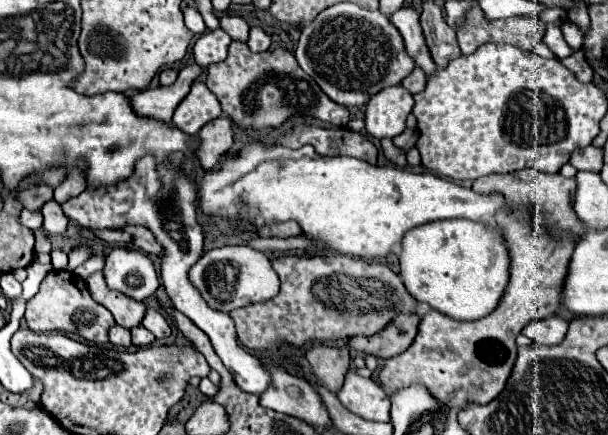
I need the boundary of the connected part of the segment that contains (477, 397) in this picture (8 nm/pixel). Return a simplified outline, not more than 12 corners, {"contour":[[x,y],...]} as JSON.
{"contour":[[526,168],[474,180],[500,194],[510,284],[492,314],[422,316],[380,382],[488,404],[516,336],[560,308],[586,230],[576,178]]}

